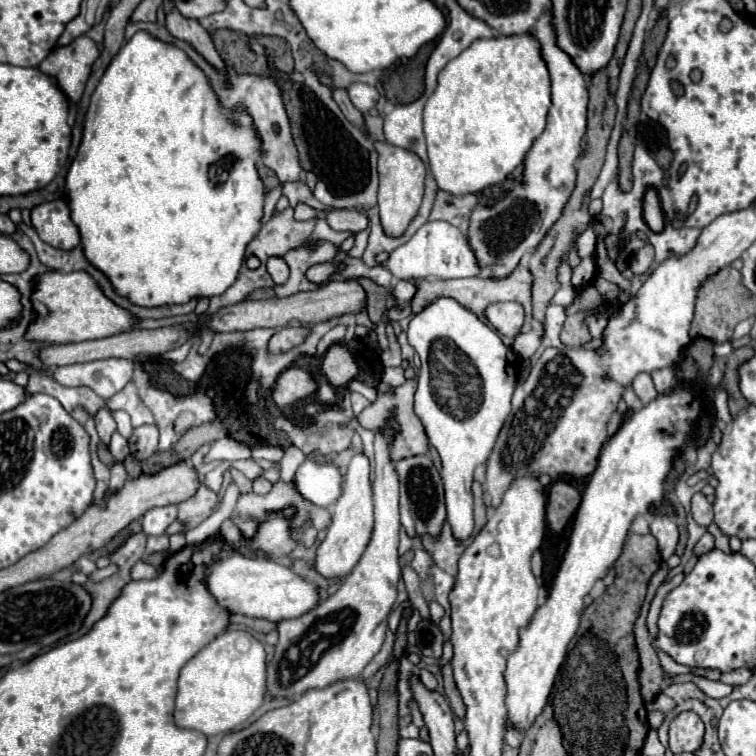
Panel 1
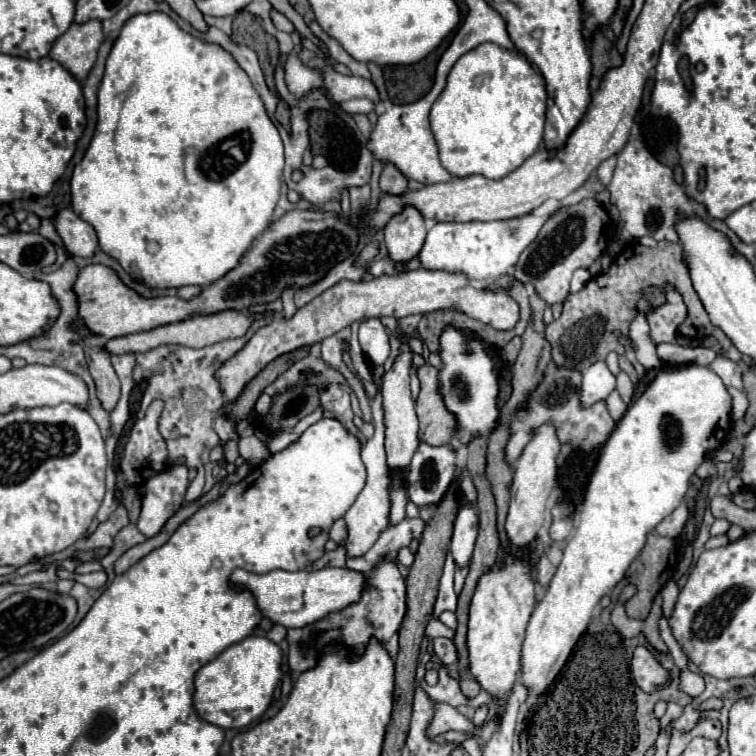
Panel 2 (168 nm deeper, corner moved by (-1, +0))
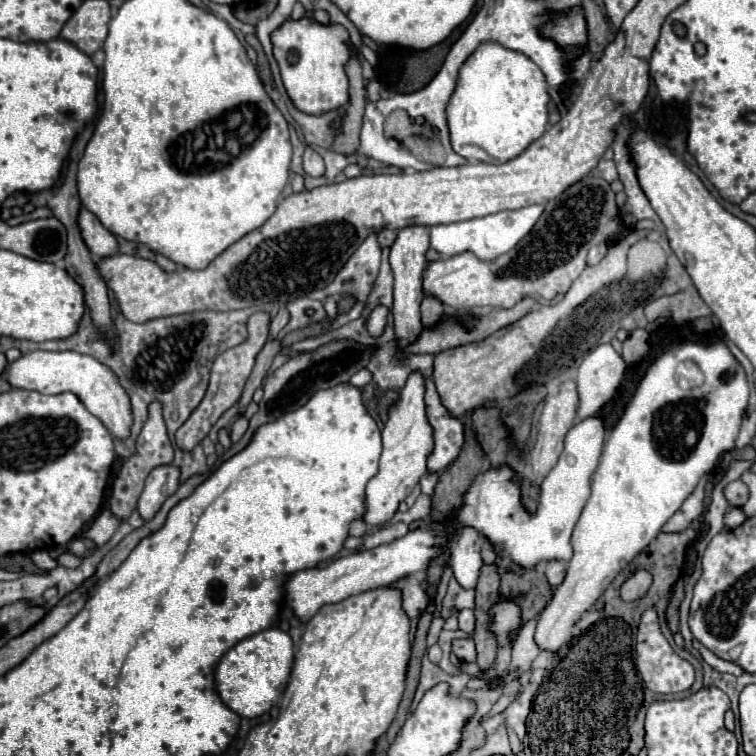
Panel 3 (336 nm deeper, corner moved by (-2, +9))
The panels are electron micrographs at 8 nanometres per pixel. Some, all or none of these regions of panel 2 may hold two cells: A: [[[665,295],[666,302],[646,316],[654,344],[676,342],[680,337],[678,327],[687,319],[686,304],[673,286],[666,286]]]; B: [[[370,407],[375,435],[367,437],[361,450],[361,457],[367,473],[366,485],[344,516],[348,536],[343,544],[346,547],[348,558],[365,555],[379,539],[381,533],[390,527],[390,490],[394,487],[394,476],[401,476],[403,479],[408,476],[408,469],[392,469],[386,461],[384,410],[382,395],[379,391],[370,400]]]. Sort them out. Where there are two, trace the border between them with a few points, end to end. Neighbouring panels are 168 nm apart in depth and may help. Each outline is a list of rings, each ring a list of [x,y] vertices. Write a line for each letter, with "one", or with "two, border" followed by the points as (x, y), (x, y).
A: one
B: one

